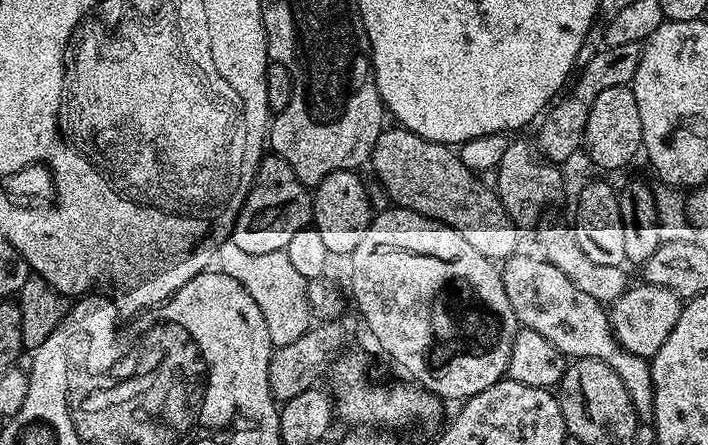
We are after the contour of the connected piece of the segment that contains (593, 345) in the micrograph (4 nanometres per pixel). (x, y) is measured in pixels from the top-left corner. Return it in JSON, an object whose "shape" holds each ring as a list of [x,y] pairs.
{"shape":[[[517,254],[502,264],[500,277],[506,286],[510,306],[514,306],[517,325],[542,334],[542,338],[546,338],[546,342],[550,342],[550,346],[558,349],[565,358],[589,356],[609,364],[614,374],[622,378],[636,407],[637,417],[641,421],[651,421],[654,412],[651,363],[643,356],[625,352],[616,343],[608,327],[608,314],[603,303],[578,290],[570,278],[550,261],[536,256]]]}

